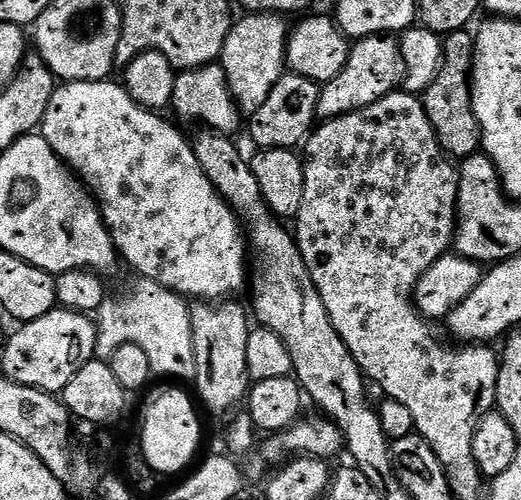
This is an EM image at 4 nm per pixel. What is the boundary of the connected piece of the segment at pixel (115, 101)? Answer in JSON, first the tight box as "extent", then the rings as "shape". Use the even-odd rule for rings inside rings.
{"extent":[41,81,249,301],"shape":[[[104,81],[102,83],[69,83],[64,82],[56,86],[53,97],[49,101],[49,109],[45,109],[45,117],[41,124],[41,134],[45,141],[54,149],[55,154],[71,168],[72,172],[85,184],[91,192],[94,200],[103,212],[103,224],[106,225],[111,240],[115,246],[118,258],[123,259],[136,271],[136,276],[156,282],[157,285],[180,295],[187,301],[227,301],[239,290],[246,288],[249,283],[249,267],[247,271],[247,255],[249,256],[249,243],[245,238],[244,228],[241,220],[227,202],[213,189],[209,177],[201,169],[199,159],[193,153],[188,136],[183,136],[174,122],[166,123],[162,114],[154,111],[146,111],[133,97],[129,97],[126,87],[115,81]]]}

